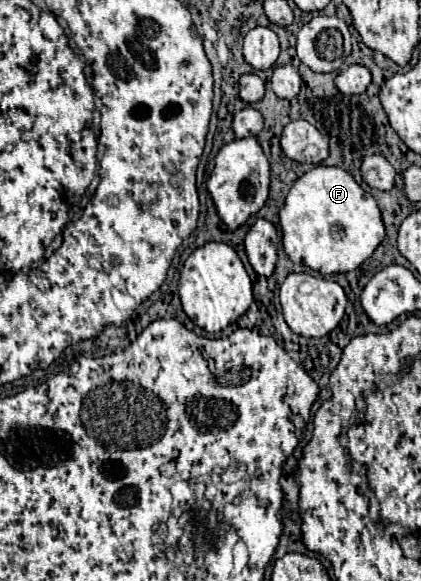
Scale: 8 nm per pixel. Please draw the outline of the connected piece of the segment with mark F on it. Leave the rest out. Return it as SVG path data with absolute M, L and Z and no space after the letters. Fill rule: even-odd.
M316 166L294 182L294 186L286 196L284 208L280 210L280 228L288 258L294 264L304 264L320 274L338 274L358 268L364 260L368 260L374 254L374 250L386 236L382 214L372 194L364 192L362 186L352 178L352 174L338 166ZM334 224L336 224L336 234L332 236L330 230Z

